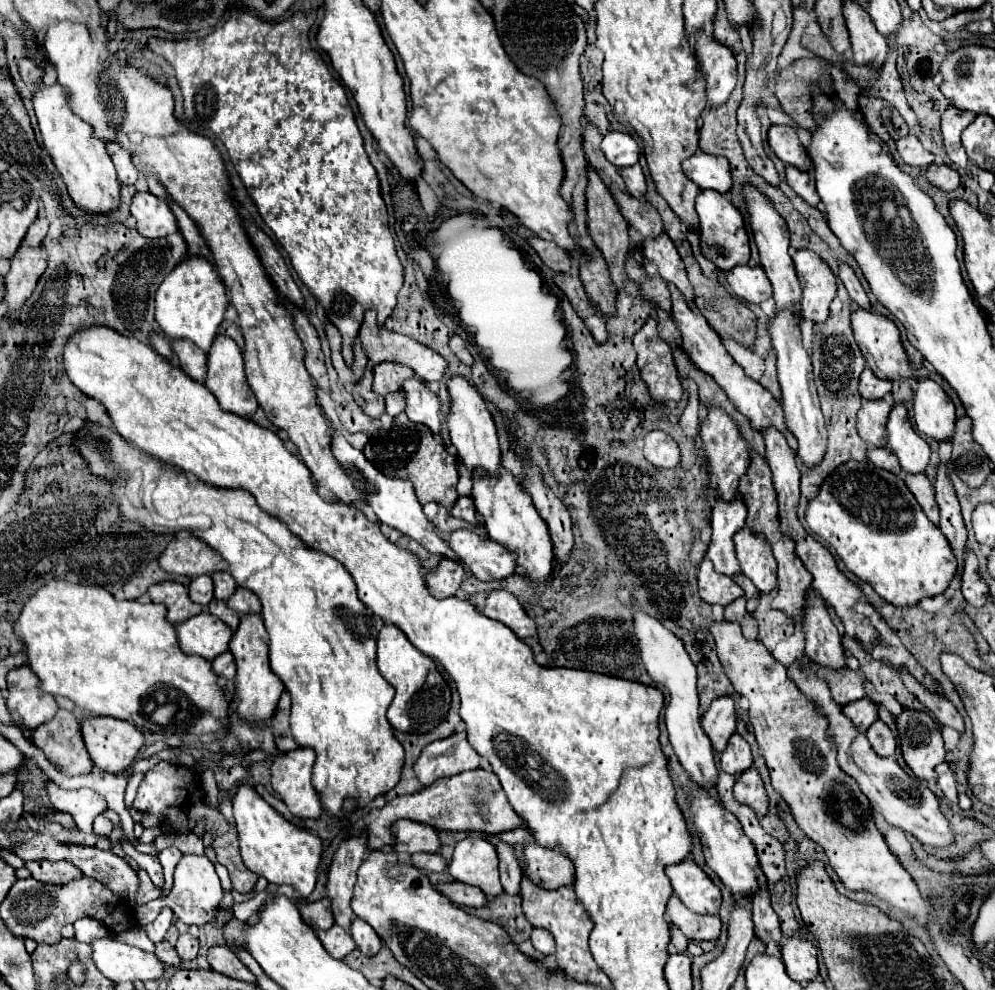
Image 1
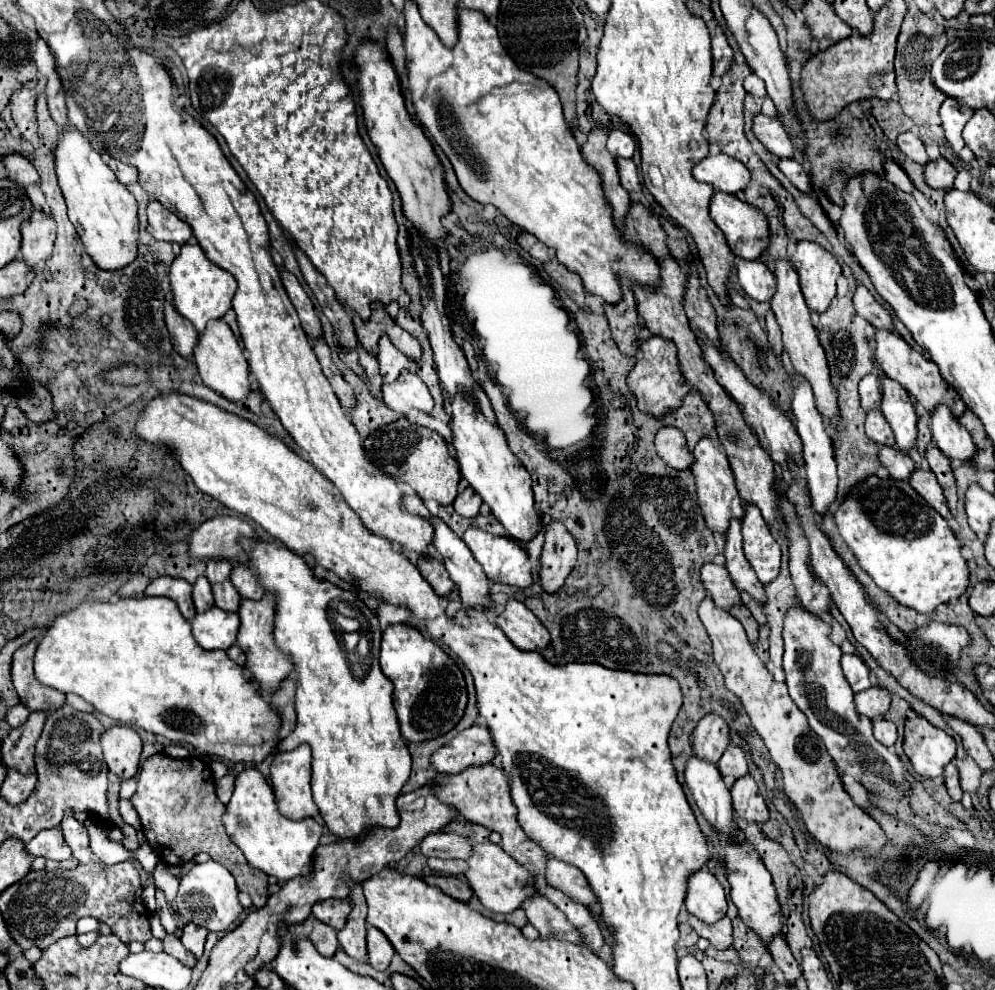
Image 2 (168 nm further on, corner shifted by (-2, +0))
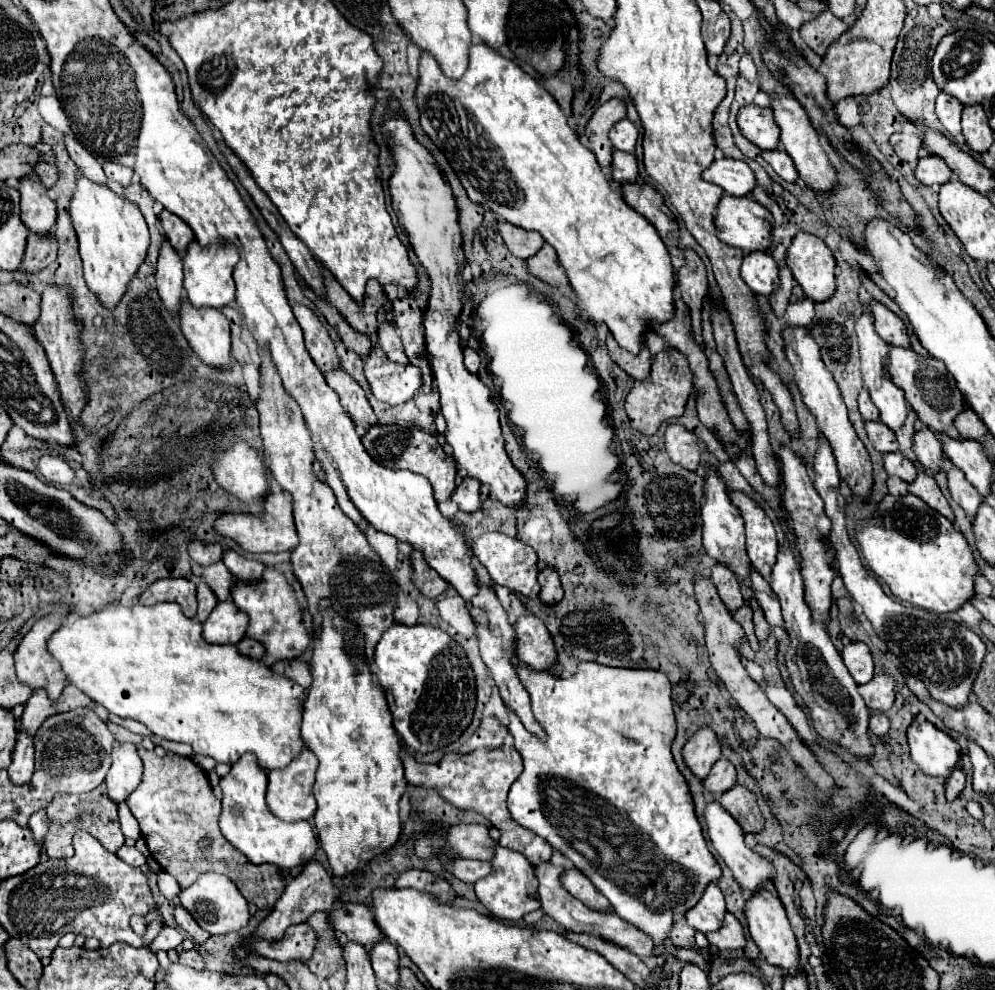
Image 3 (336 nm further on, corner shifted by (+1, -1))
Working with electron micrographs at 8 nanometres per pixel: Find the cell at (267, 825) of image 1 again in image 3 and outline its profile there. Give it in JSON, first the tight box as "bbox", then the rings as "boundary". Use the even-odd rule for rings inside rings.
{"bbox":[220,754,316,870],"boundary":[[[244,754],[232,770],[220,780],[222,788],[222,816],[220,830],[224,838],[238,848],[252,864],[272,864],[280,870],[292,870],[298,866],[306,866],[306,862],[316,852],[316,834],[308,820],[284,822],[276,818],[264,800],[266,792],[266,772],[256,766],[256,758],[252,754]]]}

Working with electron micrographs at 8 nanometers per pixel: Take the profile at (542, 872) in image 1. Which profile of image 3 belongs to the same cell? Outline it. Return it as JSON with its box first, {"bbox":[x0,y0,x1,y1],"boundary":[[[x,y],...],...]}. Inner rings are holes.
{"bbox":[560,868,610,912],"boundary":[[[576,868],[564,870],[564,874],[560,876],[560,882],[574,898],[584,902],[588,908],[598,910],[598,912],[610,910],[604,894],[600,894],[600,890],[596,890],[596,886],[592,886],[592,882],[588,882],[588,878],[584,874],[580,874],[580,870],[576,870]]]}

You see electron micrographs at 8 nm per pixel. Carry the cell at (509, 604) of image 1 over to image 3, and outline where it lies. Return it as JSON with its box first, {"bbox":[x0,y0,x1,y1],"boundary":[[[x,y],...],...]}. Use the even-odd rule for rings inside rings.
{"bbox":[514,616,556,670],"boundary":[[[520,616],[514,624],[514,632],[514,652],[522,664],[528,664],[534,670],[548,670],[556,662],[552,636],[536,616]]]}

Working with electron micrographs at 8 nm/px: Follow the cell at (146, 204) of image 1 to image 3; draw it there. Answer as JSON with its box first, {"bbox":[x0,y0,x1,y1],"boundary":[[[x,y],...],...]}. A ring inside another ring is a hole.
{"bbox":[158,210,194,254],"boundary":[[[162,210],[158,218],[160,218],[160,224],[162,224],[162,232],[168,238],[168,242],[172,244],[172,248],[178,254],[184,254],[186,246],[194,240],[194,234],[192,234],[190,226],[184,220],[180,220],[178,216],[170,214],[168,210]]]}

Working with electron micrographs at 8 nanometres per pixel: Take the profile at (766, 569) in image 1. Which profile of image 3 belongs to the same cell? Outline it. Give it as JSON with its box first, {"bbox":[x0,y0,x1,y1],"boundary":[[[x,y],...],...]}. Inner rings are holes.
{"bbox":[730,492,778,578],"boundary":[[[742,492],[730,494],[732,504],[742,512],[744,526],[746,526],[746,550],[748,558],[752,562],[752,568],[762,576],[770,578],[772,568],[776,564],[778,544],[776,544],[776,532],[770,522],[770,518],[764,514],[764,510],[750,500]]]}

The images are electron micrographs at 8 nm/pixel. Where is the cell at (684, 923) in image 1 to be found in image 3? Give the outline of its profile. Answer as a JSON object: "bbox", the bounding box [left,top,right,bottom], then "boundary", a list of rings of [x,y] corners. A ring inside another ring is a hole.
{"bbox":[704,912,746,950],"boundary":[[[728,912],[724,916],[724,922],[720,926],[720,930],[716,932],[706,932],[704,934],[708,938],[708,942],[712,946],[716,946],[718,950],[736,950],[736,948],[742,948],[746,944],[744,940],[744,930],[740,926],[740,922]]]}

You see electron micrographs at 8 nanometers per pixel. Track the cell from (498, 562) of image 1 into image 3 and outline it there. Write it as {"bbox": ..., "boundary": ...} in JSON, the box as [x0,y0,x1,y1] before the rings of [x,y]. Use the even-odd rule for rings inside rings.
{"bbox":[470,532,540,598],"boundary":[[[488,532],[488,534],[482,534],[478,540],[474,540],[470,548],[472,548],[472,554],[480,560],[480,564],[488,570],[494,584],[506,586],[512,592],[524,594],[528,598],[538,596],[538,592],[540,592],[540,586],[536,582],[538,568],[534,572],[538,558],[536,558],[536,552],[528,544],[524,544],[516,538],[510,538],[506,534],[500,534],[500,532]]]}

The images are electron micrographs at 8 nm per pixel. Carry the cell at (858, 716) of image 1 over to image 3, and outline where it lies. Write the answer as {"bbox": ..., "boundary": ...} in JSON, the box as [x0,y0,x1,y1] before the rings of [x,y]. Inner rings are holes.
{"bbox":[858,676,896,712],"boundary":[[[874,676],[868,684],[858,686],[858,694],[864,698],[866,706],[872,712],[888,712],[894,704],[896,690],[894,690],[894,678],[892,676]]]}

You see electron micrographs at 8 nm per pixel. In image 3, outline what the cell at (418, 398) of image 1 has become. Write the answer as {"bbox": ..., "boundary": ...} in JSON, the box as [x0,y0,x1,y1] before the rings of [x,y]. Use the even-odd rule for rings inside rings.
{"bbox":[364,344,422,406],"boundary":[[[376,344],[364,360],[364,372],[372,394],[390,406],[412,400],[422,388],[420,370],[416,366],[392,366],[392,362],[384,362],[384,352]]]}

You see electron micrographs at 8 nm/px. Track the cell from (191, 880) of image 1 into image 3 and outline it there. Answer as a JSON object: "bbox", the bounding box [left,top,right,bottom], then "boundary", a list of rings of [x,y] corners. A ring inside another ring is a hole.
{"bbox":[178,872,250,934],"boundary":[[[204,872],[192,886],[184,888],[178,894],[178,902],[210,934],[228,934],[228,932],[240,930],[250,920],[248,902],[244,900],[240,890],[236,888],[236,884],[228,876],[218,874],[218,872]]]}

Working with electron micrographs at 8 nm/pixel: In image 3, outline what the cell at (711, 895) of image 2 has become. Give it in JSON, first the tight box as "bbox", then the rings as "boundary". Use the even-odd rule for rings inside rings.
{"bbox":[686,882,726,932],"boundary":[[[710,882],[698,904],[686,912],[686,920],[692,928],[700,932],[714,932],[720,928],[724,914],[726,914],[724,896],[716,882]]]}

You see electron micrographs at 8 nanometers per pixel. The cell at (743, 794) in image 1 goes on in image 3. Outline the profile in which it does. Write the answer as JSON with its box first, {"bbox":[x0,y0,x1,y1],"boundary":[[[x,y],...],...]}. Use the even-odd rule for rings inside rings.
{"bbox":[718,786,764,832],"boundary":[[[734,786],[728,792],[724,792],[718,802],[734,816],[734,820],[742,826],[744,832],[760,832],[762,830],[764,818],[760,814],[756,796],[748,788]]]}

